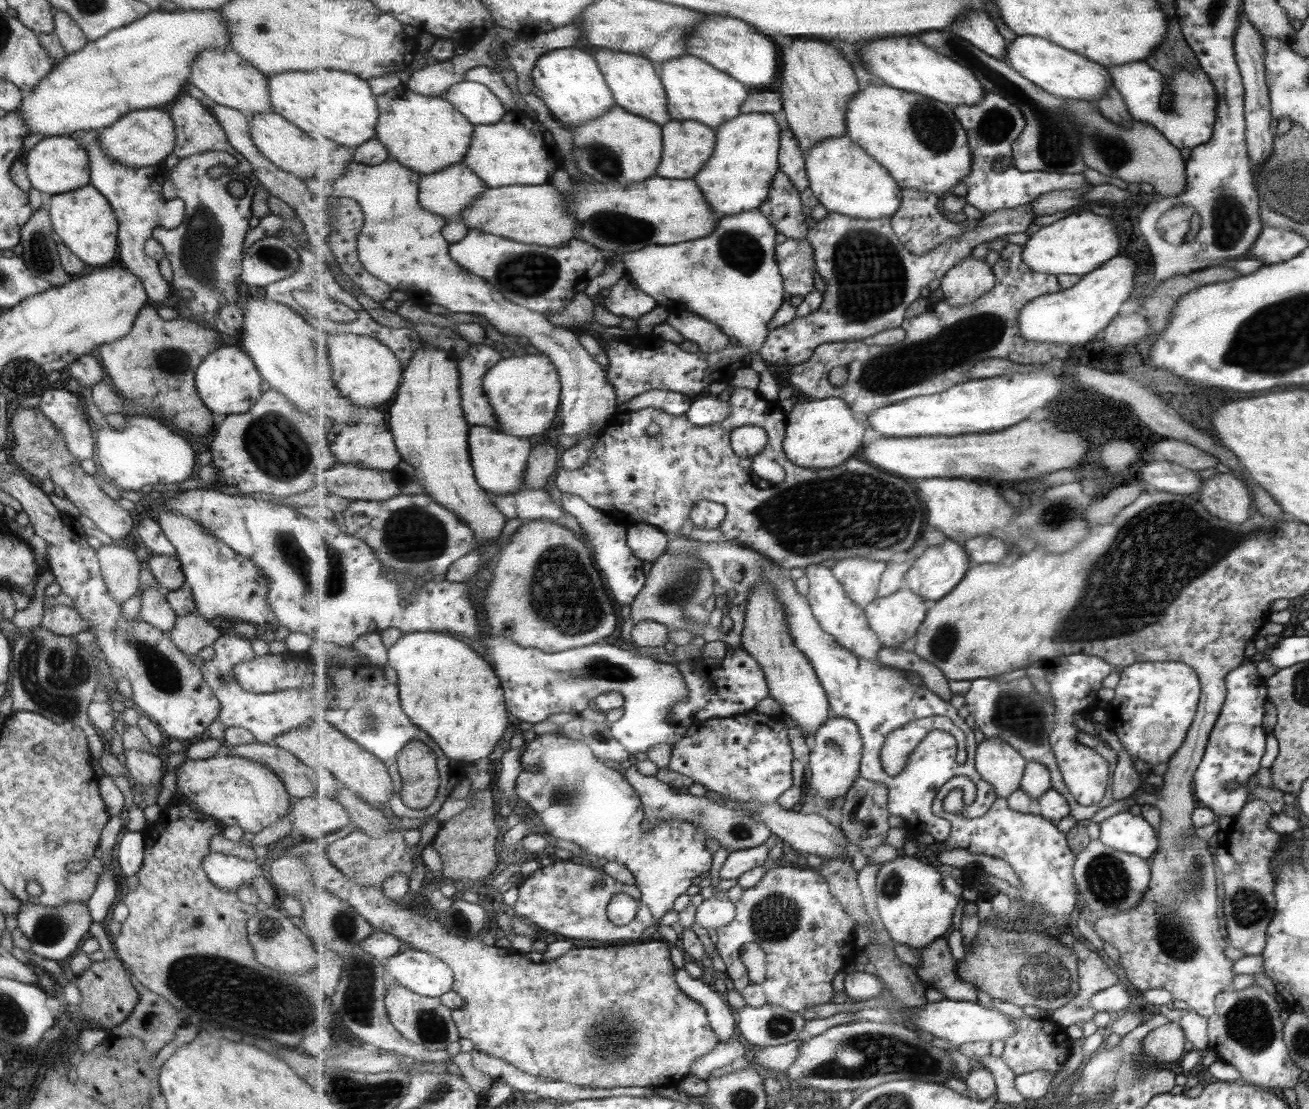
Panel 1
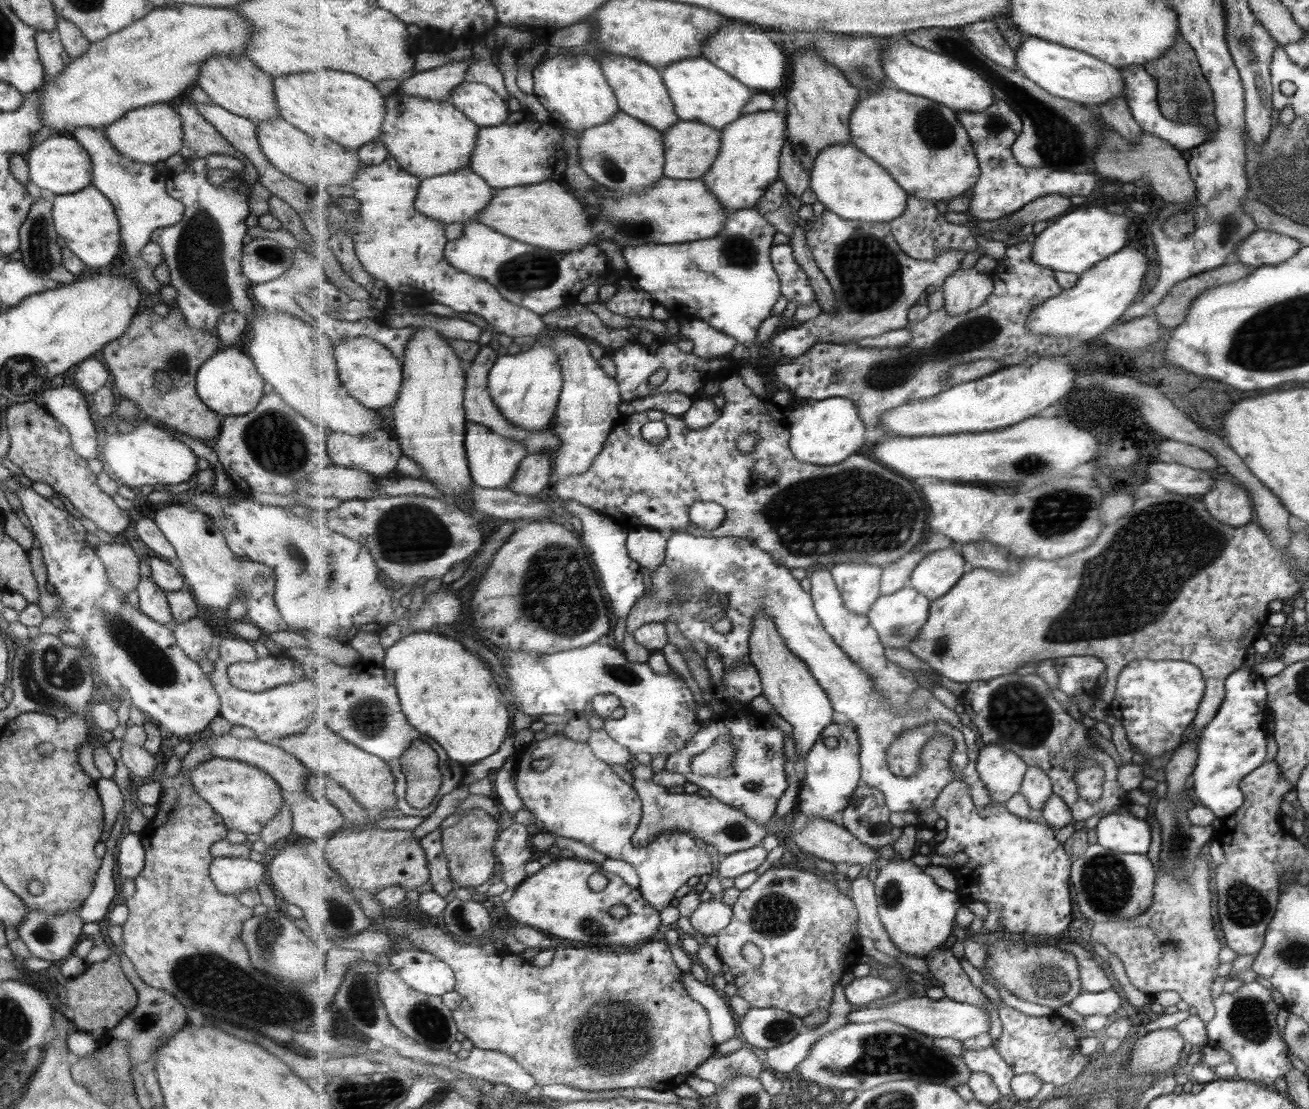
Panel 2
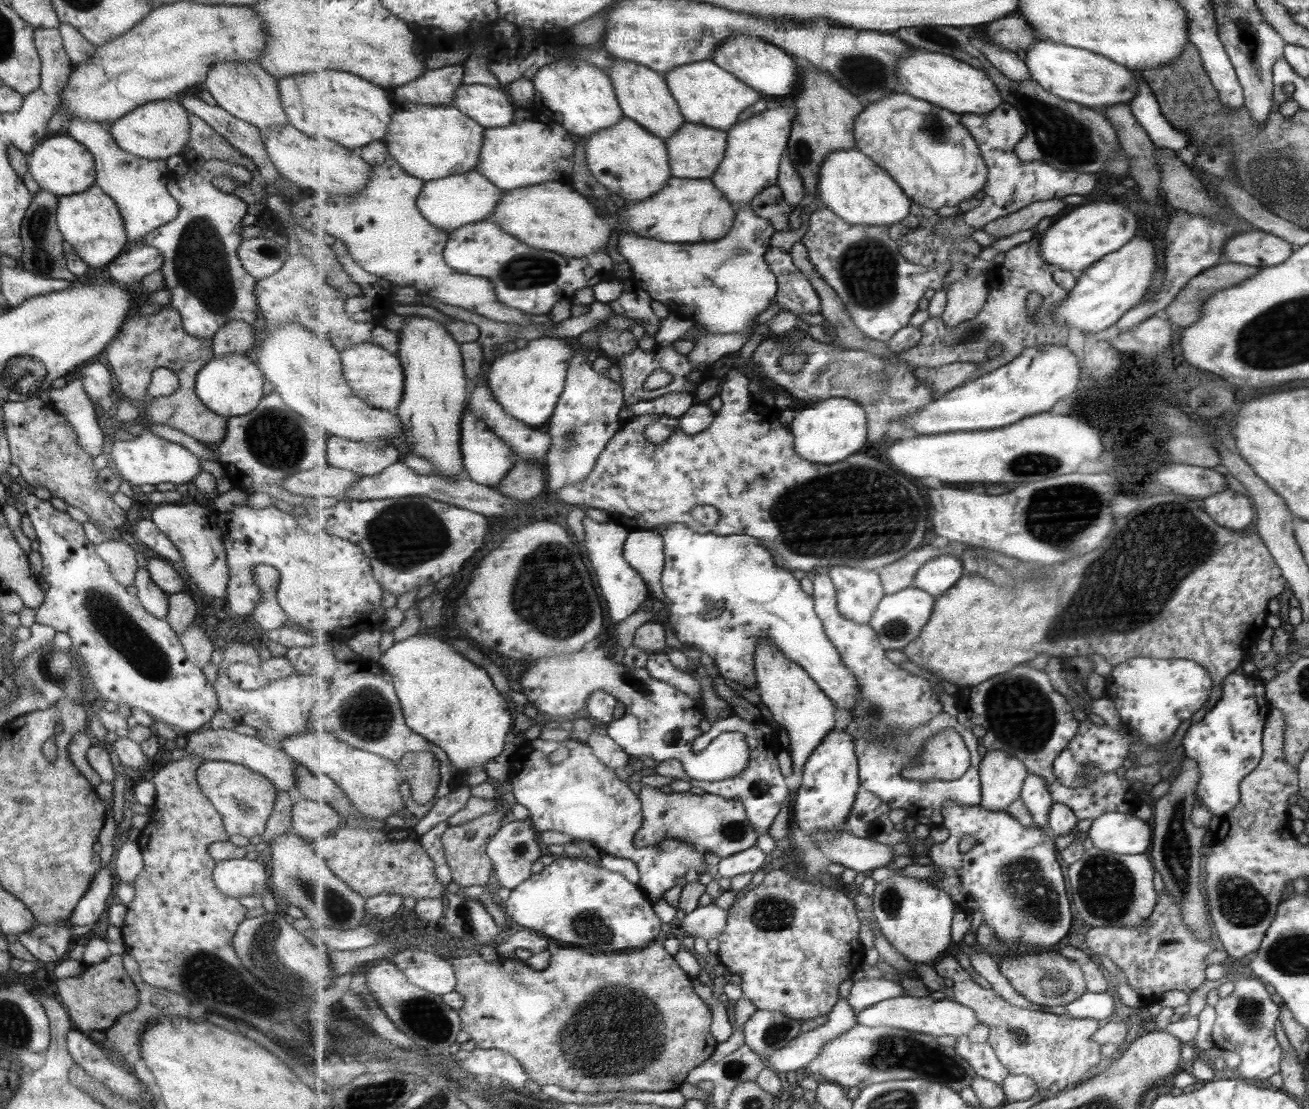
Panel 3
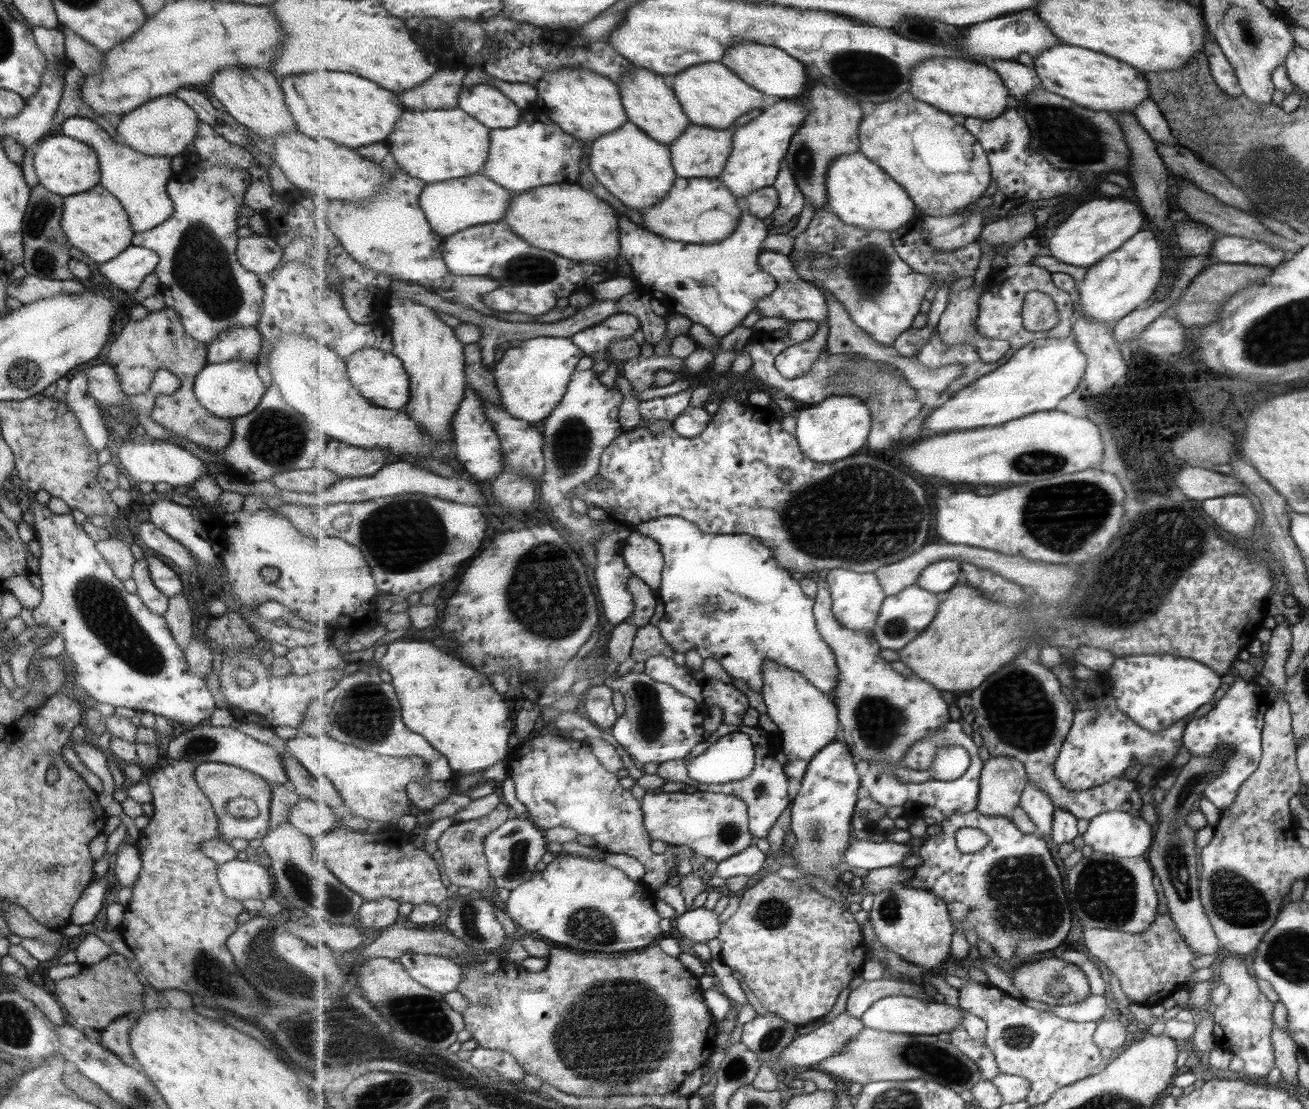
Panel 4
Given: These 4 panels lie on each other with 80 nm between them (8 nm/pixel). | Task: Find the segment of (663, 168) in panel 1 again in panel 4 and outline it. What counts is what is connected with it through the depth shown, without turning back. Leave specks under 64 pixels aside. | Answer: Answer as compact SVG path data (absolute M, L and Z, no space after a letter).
M691 124L683 136L671 144L674 167L679 177L683 178L717 178L721 176L734 152L734 134L736 128L717 130Z

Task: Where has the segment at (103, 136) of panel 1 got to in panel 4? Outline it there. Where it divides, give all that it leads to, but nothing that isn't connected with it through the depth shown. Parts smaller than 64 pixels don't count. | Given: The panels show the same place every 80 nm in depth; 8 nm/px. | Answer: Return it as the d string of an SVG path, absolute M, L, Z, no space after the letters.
M174 95L160 96L140 104L114 122L117 140L130 149L149 156L172 157L180 155L195 138L199 117L180 98Z

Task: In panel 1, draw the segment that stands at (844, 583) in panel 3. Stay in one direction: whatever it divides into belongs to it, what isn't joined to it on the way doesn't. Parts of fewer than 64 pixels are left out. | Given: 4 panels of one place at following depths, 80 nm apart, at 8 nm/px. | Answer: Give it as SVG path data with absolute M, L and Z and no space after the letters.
M847 558L833 567L834 575L845 586L846 593L863 609L878 597L882 576L888 563L885 561Z

